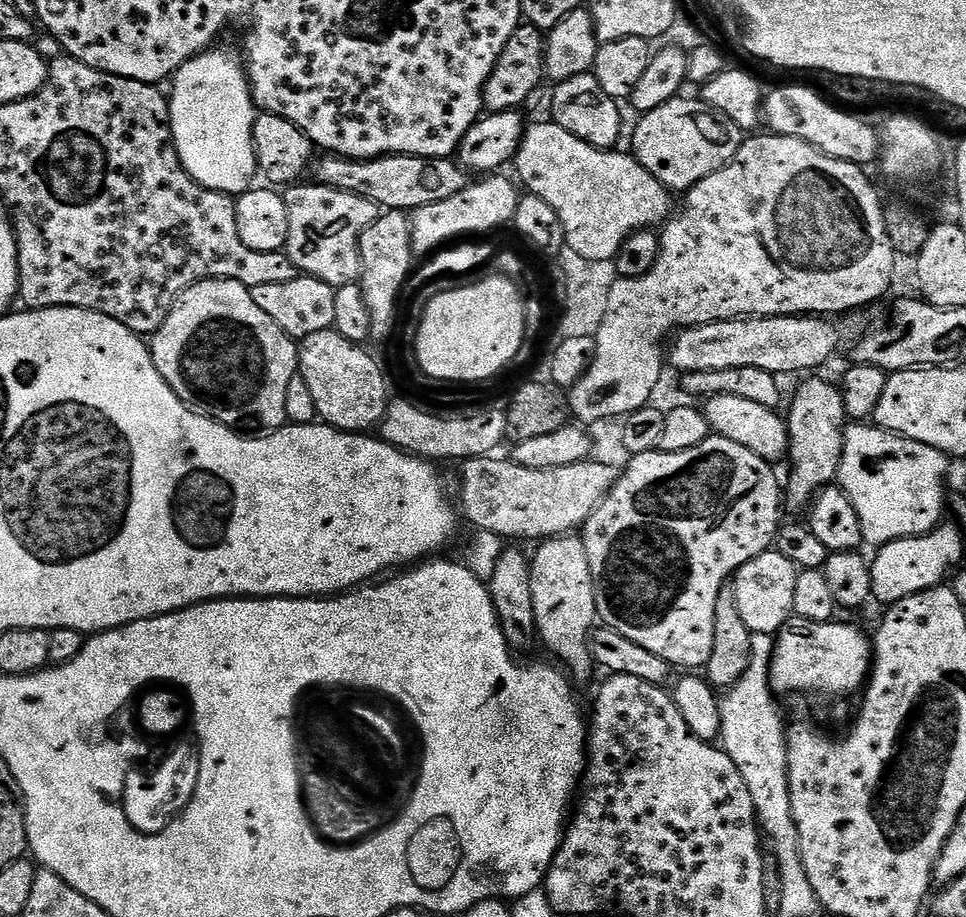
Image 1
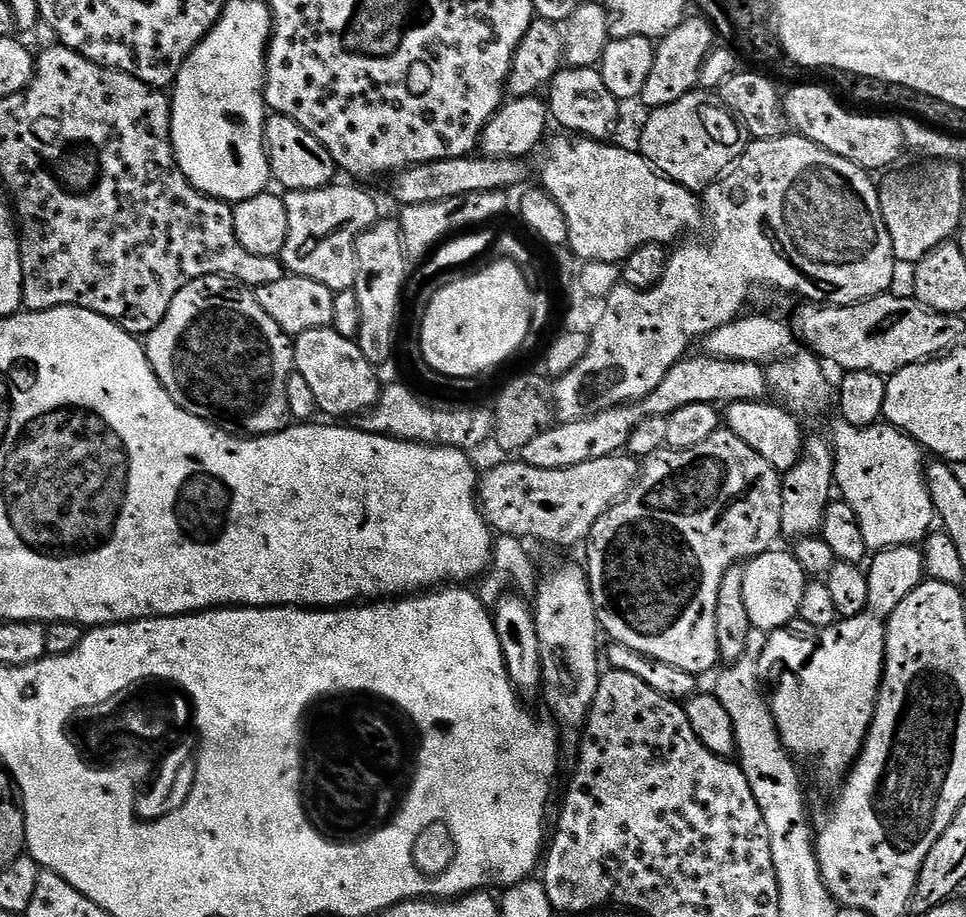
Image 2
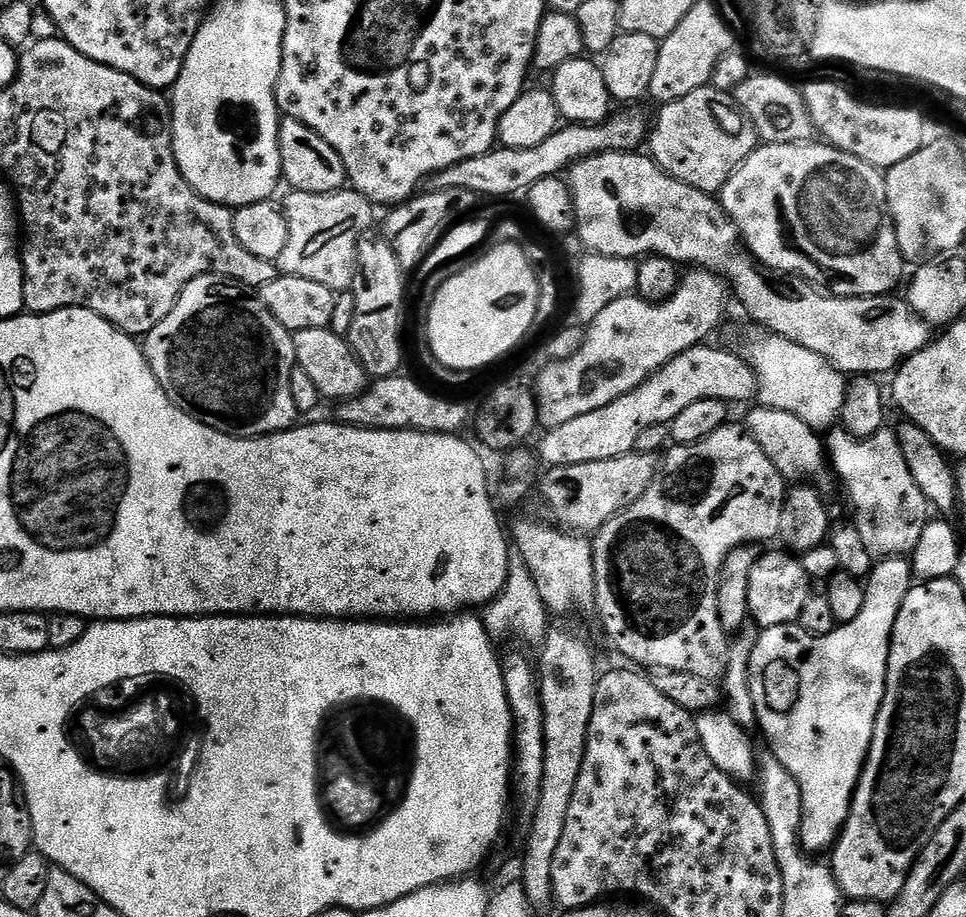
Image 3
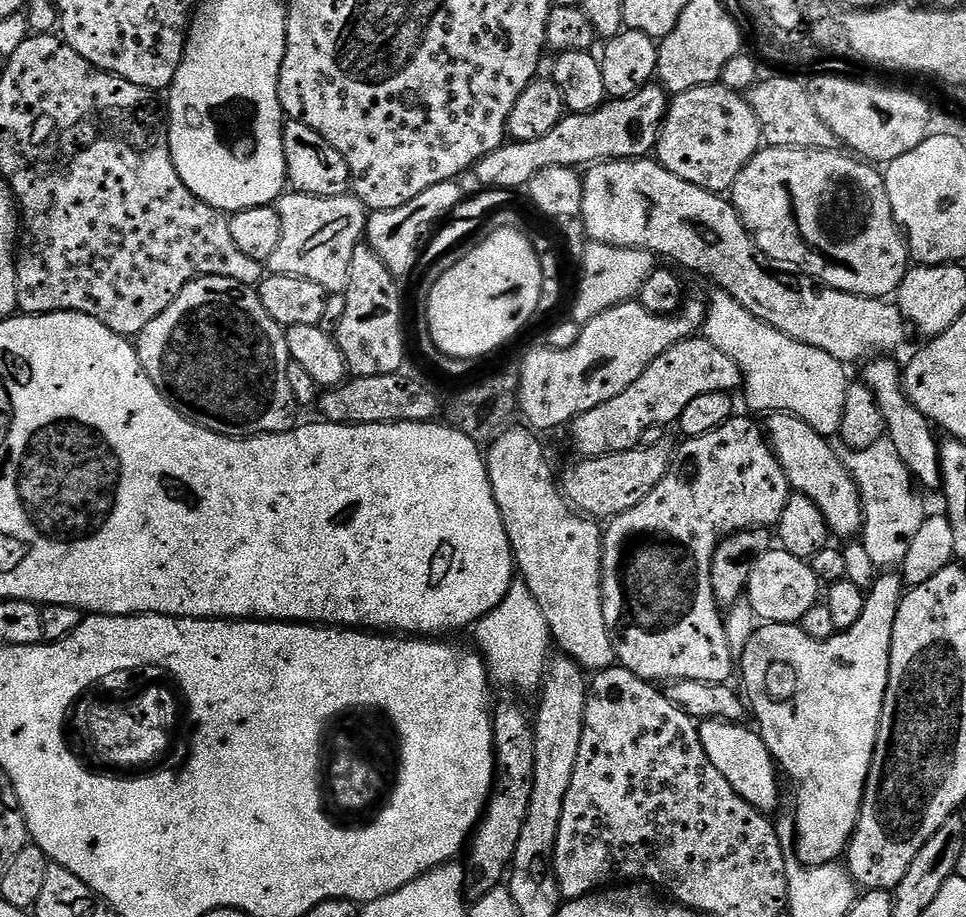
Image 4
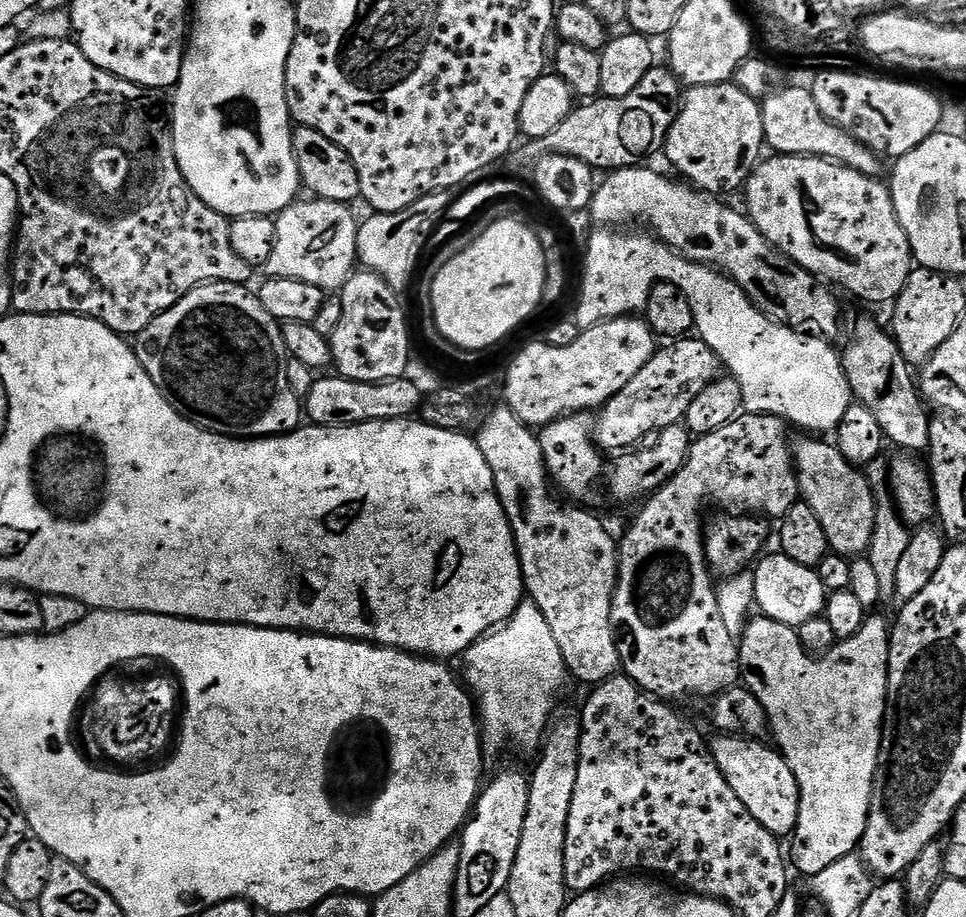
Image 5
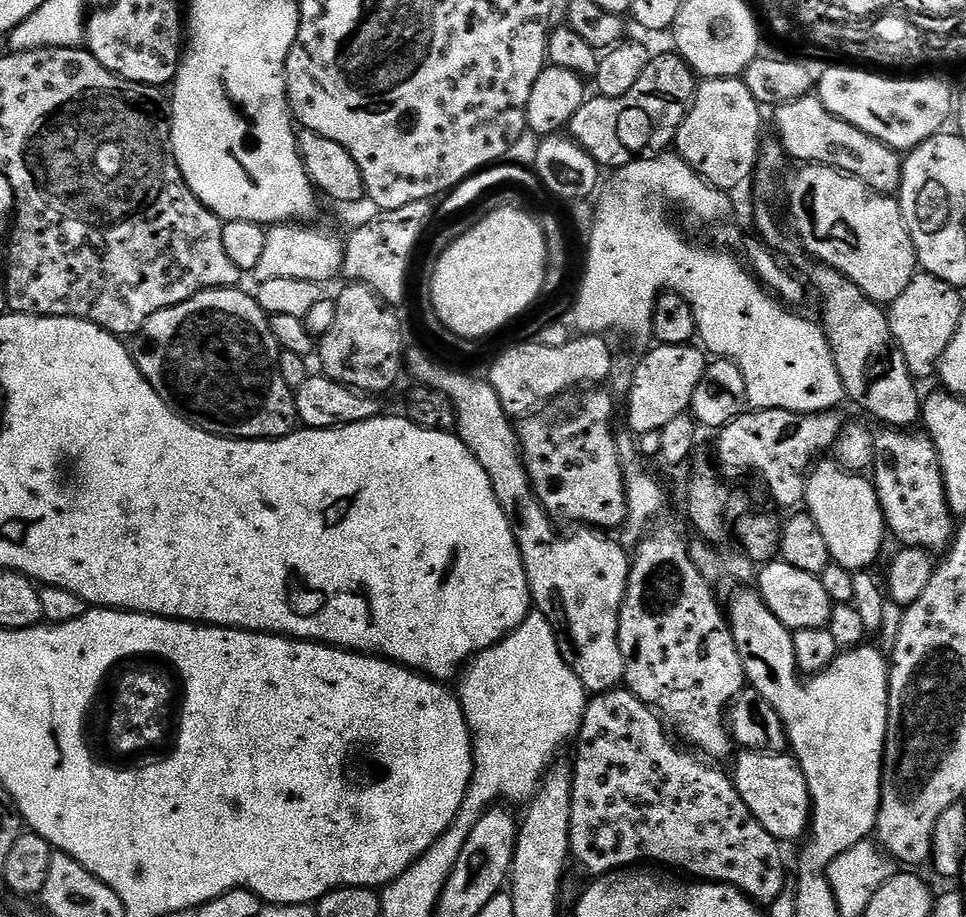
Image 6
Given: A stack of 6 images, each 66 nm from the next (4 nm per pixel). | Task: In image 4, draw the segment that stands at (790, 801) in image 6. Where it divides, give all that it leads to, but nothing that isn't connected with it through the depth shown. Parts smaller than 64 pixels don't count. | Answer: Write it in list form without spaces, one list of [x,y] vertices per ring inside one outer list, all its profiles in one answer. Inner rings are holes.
[[[723,720],[703,721],[699,725],[702,746],[706,750],[706,758],[714,762],[718,774],[722,774],[722,778],[726,778],[726,782],[734,786],[741,798],[750,802],[750,806],[754,806],[759,812],[772,814],[780,804],[781,777],[778,775],[778,765],[759,731],[744,727],[743,723],[730,724]]]

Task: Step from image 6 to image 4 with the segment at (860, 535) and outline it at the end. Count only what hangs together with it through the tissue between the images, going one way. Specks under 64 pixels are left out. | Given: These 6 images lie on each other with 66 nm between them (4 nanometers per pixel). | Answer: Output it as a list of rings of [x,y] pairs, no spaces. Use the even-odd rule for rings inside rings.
[[[786,412],[771,413],[767,420],[768,444],[786,474],[791,491],[810,498],[810,502],[814,502],[814,506],[822,510],[822,518],[826,518],[826,526],[833,537],[859,537],[864,526],[862,498],[854,478],[848,473],[841,453],[832,449],[833,441],[818,434],[818,430],[802,422],[802,418],[790,416]]]

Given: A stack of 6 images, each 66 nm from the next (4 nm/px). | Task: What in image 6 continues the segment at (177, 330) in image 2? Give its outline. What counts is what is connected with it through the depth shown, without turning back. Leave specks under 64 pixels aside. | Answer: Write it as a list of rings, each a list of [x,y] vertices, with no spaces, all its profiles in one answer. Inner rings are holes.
[[[240,286],[235,288],[211,288],[205,292],[200,292],[194,298],[190,298],[178,306],[167,308],[166,310],[158,310],[158,314],[146,318],[142,330],[137,332],[134,337],[136,345],[131,345],[130,351],[132,359],[135,360],[138,370],[146,378],[146,382],[150,382],[152,389],[179,416],[186,418],[194,426],[198,426],[215,436],[225,436],[231,440],[277,440],[297,431],[298,421],[296,419],[294,389],[286,386],[286,378],[282,378],[282,370],[280,369],[280,354],[282,349],[278,338],[274,338],[274,334],[272,333],[272,321],[268,313],[262,310],[262,306],[258,306],[256,297],[251,291],[243,292],[242,289],[243,287]]]

